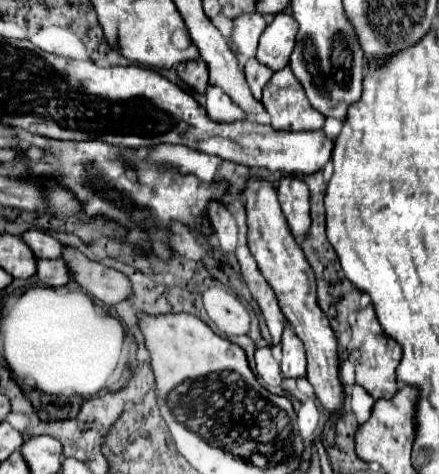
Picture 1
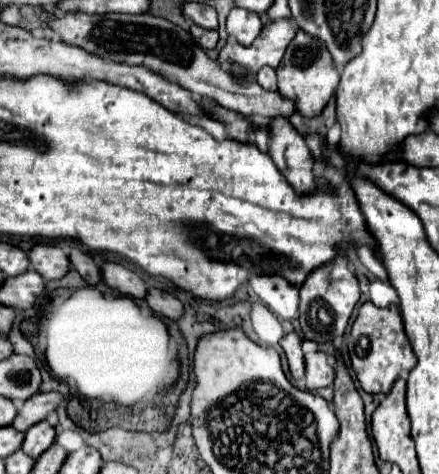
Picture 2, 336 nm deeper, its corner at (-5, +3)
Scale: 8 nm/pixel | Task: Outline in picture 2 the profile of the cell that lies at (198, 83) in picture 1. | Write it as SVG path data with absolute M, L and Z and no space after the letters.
M192 25L190 33L204 49L214 49L218 43L218 31L210 31L210 29L202 29L198 25Z

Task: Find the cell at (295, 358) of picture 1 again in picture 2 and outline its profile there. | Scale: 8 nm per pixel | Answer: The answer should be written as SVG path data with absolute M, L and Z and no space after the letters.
M306 353L306 387L310 391L330 387L334 383L334 367L326 353Z

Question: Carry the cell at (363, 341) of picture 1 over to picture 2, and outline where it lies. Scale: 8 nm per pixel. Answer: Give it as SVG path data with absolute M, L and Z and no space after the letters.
M366 301L360 307L358 317L352 325L348 353L350 353L352 369L360 381L360 387L366 393L388 393L392 389L392 383L398 377L408 377L408 373L416 365L416 355L404 333L402 313L396 305L376 307L374 303Z

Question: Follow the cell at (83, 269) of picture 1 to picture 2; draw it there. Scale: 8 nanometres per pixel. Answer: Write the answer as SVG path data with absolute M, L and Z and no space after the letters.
M148 289L146 295L146 303L150 305L150 309L158 315L164 315L168 319L180 319L184 315L184 305L180 299L176 299L174 295L162 291L162 289Z

